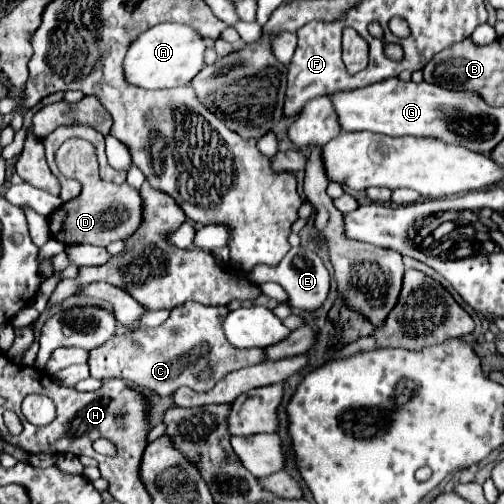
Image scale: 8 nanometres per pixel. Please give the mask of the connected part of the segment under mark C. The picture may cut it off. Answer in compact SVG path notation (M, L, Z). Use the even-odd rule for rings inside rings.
M200 303L178 305L160 327L122 337L114 335L104 345L92 349L88 359L90 375L100 381L118 377L160 397L172 395L182 385L196 391L212 389L226 373L264 361L262 349L236 349L224 339L222 319L226 313L228 307L206 307ZM208 367L210 379L200 379L198 375Z

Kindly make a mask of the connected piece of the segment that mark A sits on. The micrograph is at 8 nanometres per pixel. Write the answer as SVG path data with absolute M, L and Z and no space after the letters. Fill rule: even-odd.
M160 23L144 31L128 49L124 59L124 77L128 83L142 89L182 87L204 67L204 39L192 27L180 23Z

